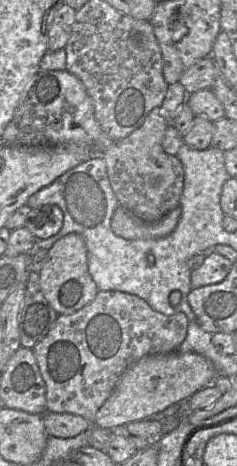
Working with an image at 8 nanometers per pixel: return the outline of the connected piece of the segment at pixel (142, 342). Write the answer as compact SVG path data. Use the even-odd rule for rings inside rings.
M98 291L96 297L83 308L73 314L58 315L54 324L50 328L46 336L38 342L33 348L33 353L37 360L42 378L46 384L46 411L54 413L71 413L84 417L90 423L94 424L94 420L99 408L111 395L117 381L123 372L134 362L140 358L151 354L165 354L176 351L187 335L188 319L182 312L174 315L165 315L153 310L149 304L141 297L122 291Z

